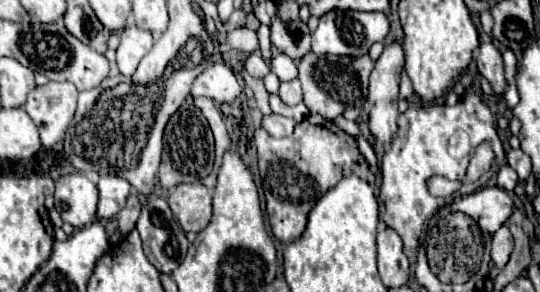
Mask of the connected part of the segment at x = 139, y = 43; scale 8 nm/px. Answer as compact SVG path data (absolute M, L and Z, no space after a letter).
M129 25L121 33L121 45L117 47L117 65L121 75L131 77L143 59L143 55L153 47L153 35Z

